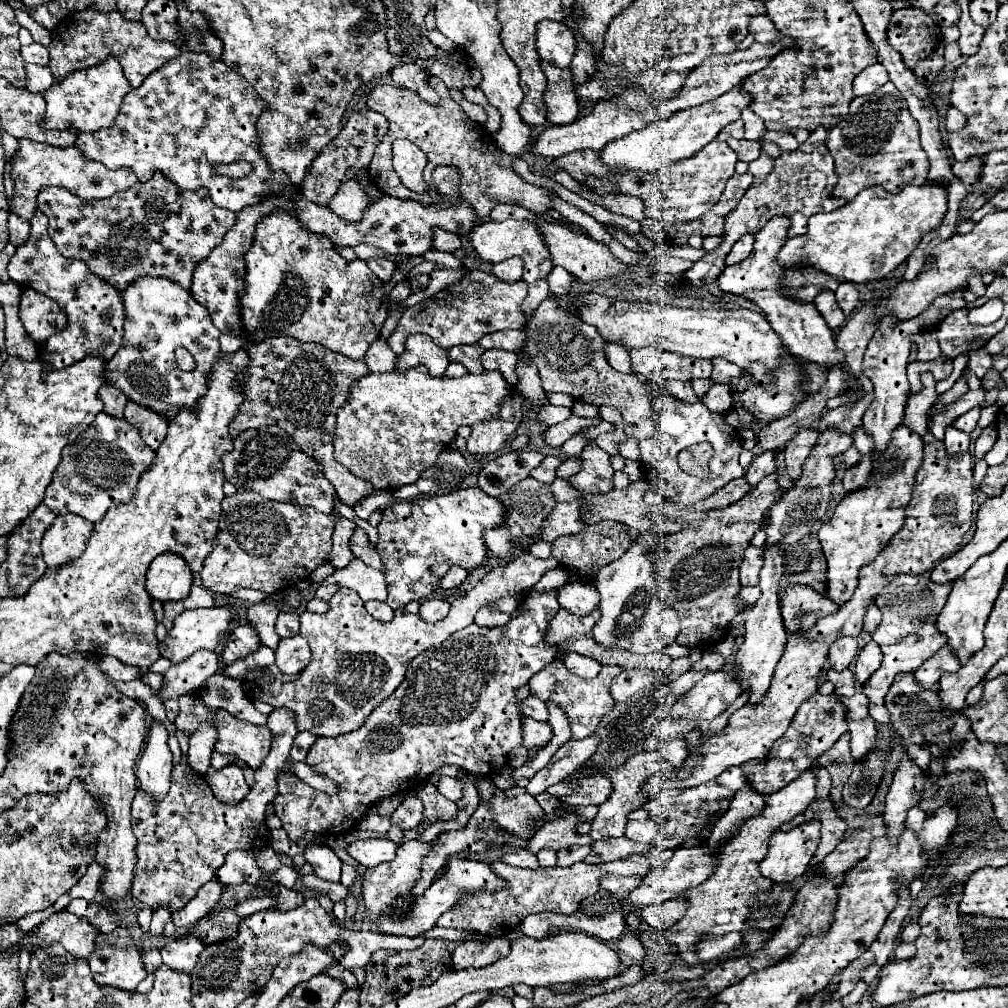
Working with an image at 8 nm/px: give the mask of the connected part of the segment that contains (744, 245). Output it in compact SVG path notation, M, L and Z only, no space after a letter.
M752 234L742 236L742 238L732 246L730 254L726 256L726 264L738 264L738 262L742 262L744 258L748 258L750 252L752 252L752 244L754 244L754 236L752 236Z

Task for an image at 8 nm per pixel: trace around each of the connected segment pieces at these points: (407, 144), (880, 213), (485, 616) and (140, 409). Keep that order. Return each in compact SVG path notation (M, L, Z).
M397 140L392 146L393 167L402 184L410 188L412 192L426 194L428 184L422 178L424 166L426 166L426 154L409 140Z
M924 184L924 186L906 186L900 194L888 194L880 186L868 188L860 192L858 198L848 202L846 206L828 212L828 214L814 214L808 220L808 232L796 238L786 240L782 250L778 252L778 262L784 268L800 268L810 266L824 274L830 274L838 282L878 282L886 280L900 264L906 262L910 252L916 248L920 238L940 226L942 218L946 214L946 186L942 184Z
M484 606L476 612L474 616L474 622L478 626L488 626L488 628L494 628L494 626L504 626L506 622L510 620L510 614L506 612L500 612L496 608L490 608L490 606Z
M128 402L124 408L124 418L140 430L144 444L148 444L152 450L158 450L158 446L162 444L166 430L168 430L168 422L160 414L148 410L136 402Z

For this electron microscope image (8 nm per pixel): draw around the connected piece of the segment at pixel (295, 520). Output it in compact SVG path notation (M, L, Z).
M238 490L232 496L226 496L222 500L222 514L220 514L220 526L218 534L214 538L214 546L210 556L206 558L200 578L202 586L212 594L228 594L236 592L240 588L252 588L262 590L266 594L276 594L290 590L300 580L308 580L310 574L320 566L326 564L332 550L332 532L336 522L340 520L340 514L334 510L332 516L326 516L312 508L302 508L292 502L276 502L262 498L256 492Z

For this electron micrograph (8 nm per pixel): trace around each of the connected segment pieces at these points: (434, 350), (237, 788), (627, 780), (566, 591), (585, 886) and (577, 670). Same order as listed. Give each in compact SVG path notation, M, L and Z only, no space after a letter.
M414 334L406 340L406 348L402 354L396 356L396 370L404 372L406 368L426 366L428 374L444 376L448 366L448 352L432 342L432 338Z
M234 764L224 766L220 770L216 770L216 768L210 766L204 776L208 780L208 786L210 786L212 794L220 802L226 802L226 804L240 802L248 794L248 790L250 790L250 786L244 780L242 768L234 766Z
M645 751L639 752L628 758L628 762L624 762L624 766L618 766L616 770L608 772L608 778L612 782L612 794L608 796L608 800L604 804L598 806L598 814L596 814L596 822L592 822L592 832L590 836L594 840L606 840L606 838L616 838L616 836L624 836L624 826L628 822L628 814L636 808L642 808L642 804L646 802L646 796L642 794L642 786L648 780L648 776L656 774L656 772L664 772L668 770L670 764L666 762L666 758L662 758L660 752Z
M572 582L558 590L558 602L572 614L586 616L598 606L600 594L590 582Z
M652 848L648 854L638 854L626 860L616 860L616 862L606 862L606 864L596 864L590 866L586 862L578 862L568 868L536 868L536 870L524 870L524 868L512 868L504 862L492 862L490 866L496 868L496 876L502 876L508 886L500 892L486 892L478 890L476 894L464 894L460 902L444 912L436 926L442 928L460 928L468 932L480 932L482 936L508 936L512 930L518 928L522 918L528 914L538 914L544 910L558 912L558 914L574 914L584 900L592 900L598 894L598 882L606 874L620 874L620 876L638 876L642 878L648 874L648 870L656 866L664 866L668 858L672 858L674 850L660 850Z
M566 654L564 666L566 666L572 674L576 674L576 676L580 676L580 678L584 678L584 680L596 678L598 672L600 672L600 668L602 668L602 666L596 664L594 660L588 660L586 656L578 656L578 654Z

